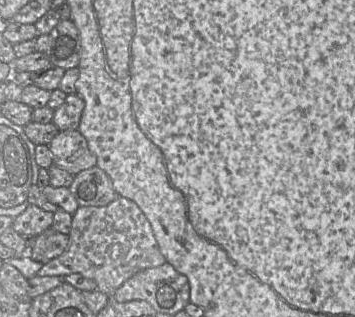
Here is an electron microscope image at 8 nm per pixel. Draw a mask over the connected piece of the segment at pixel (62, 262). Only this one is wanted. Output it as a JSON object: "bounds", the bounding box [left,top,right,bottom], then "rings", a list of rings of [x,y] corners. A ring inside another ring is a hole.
{"bounds":[37,196,166,299],"rings":[[[118,196],[107,206],[79,206],[73,215],[67,250],[44,264],[37,276],[81,274],[94,280],[97,289],[112,299],[118,288],[136,273],[166,262],[142,210],[134,201]]]}

